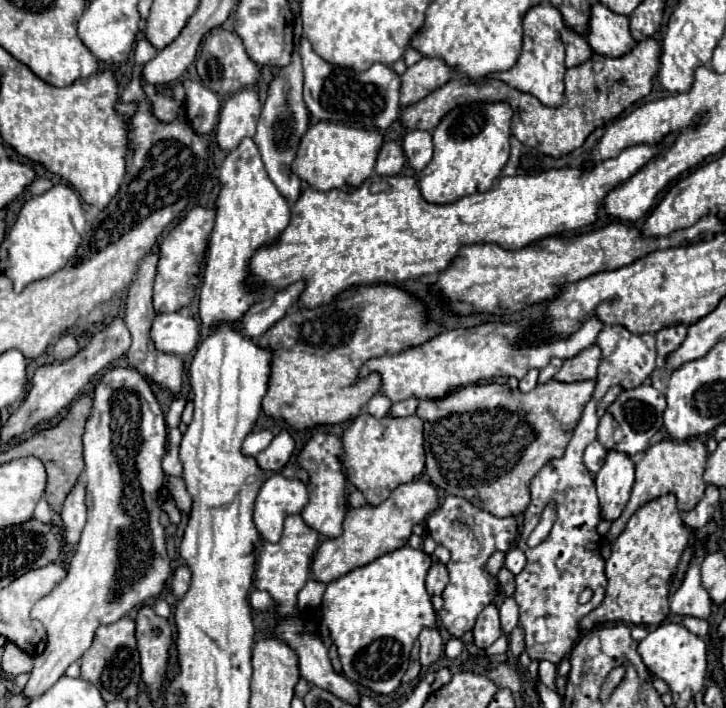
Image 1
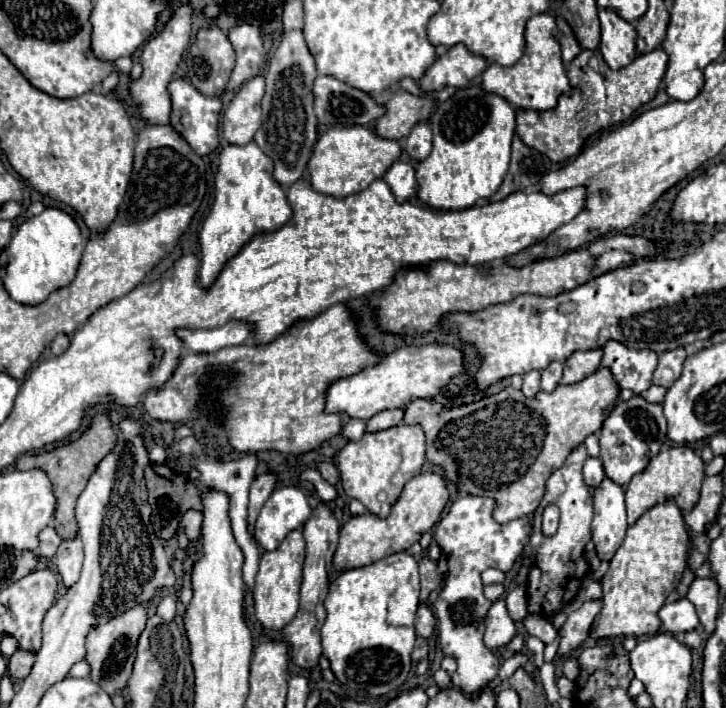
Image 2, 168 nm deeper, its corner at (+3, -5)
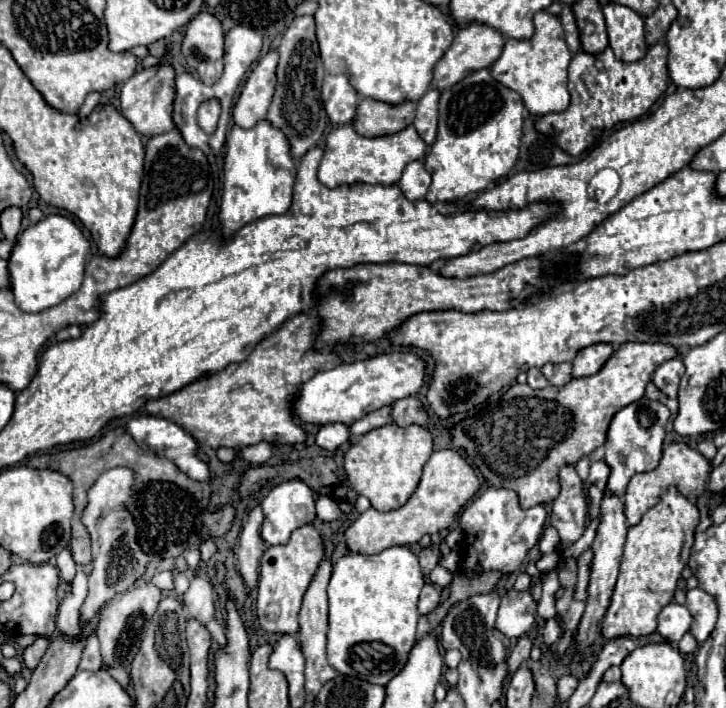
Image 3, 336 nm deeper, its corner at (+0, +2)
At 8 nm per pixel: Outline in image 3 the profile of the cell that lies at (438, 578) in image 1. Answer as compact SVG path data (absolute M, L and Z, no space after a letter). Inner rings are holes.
M429 545L429 547L419 551L419 563L421 563L425 577L429 577L429 573L439 565L439 557L441 557L441 553L435 545Z

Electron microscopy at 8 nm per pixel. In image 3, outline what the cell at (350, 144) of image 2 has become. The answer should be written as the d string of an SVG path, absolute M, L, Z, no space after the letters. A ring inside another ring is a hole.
M353 125L335 127L325 141L323 161L319 165L319 181L329 189L339 185L355 185L355 183L371 183L371 185L391 185L397 183L405 165L409 161L421 159L427 153L427 145L415 133L415 127L407 127L393 135L383 137L363 137L355 131Z

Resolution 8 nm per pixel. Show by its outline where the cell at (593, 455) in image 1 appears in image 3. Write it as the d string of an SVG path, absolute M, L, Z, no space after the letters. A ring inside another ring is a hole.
M605 461L591 463L589 483L595 485L599 491L605 491L605 487L607 487L607 479L609 479L609 465L607 465Z

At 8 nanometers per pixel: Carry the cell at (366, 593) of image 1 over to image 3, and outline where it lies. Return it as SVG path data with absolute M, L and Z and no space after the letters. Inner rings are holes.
M403 545L389 547L377 555L349 553L341 557L327 587L329 595L329 633L327 633L327 661L333 669L347 677L359 677L373 685L387 685L407 663L409 651L415 645L417 631L417 597L425 585L423 571L419 569L417 555ZM363 643L383 643L387 647L363 647Z

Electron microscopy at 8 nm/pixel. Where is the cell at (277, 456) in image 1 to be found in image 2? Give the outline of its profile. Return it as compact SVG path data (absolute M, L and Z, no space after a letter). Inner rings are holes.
M262 474L258 476L252 486L250 486L250 504L248 504L248 532L254 540L254 522L256 522L256 516L260 514L260 508L264 506L264 502L268 500L268 496L272 494L274 490L274 482L276 478L272 474Z

